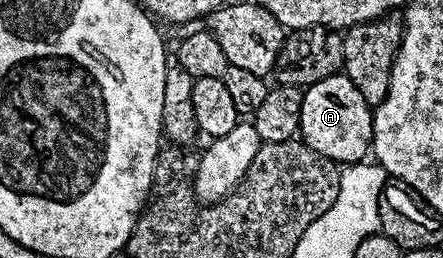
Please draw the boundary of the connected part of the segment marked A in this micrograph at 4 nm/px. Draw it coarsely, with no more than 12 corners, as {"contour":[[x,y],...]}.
{"contour":[[348,76],[307,85],[302,143],[341,166],[372,146],[373,109]]}

